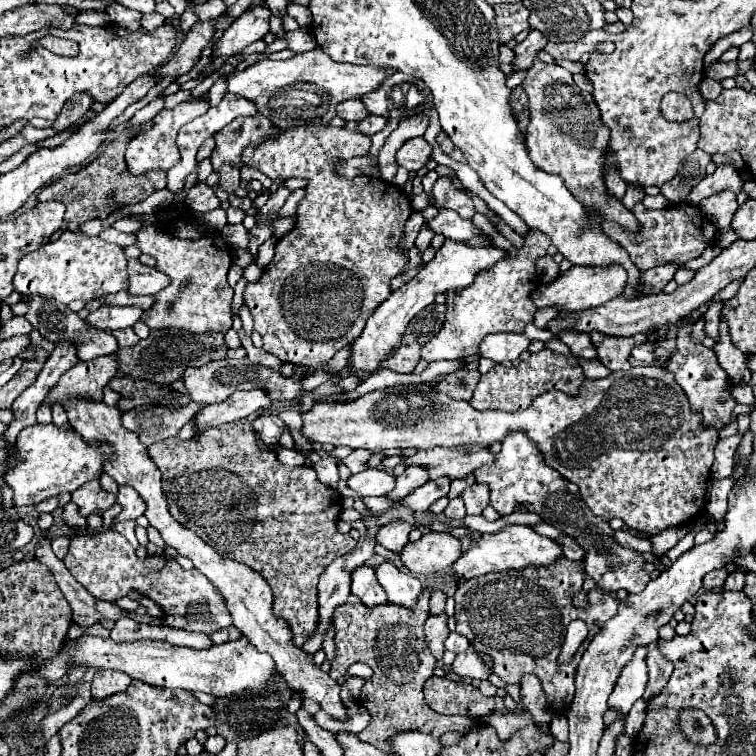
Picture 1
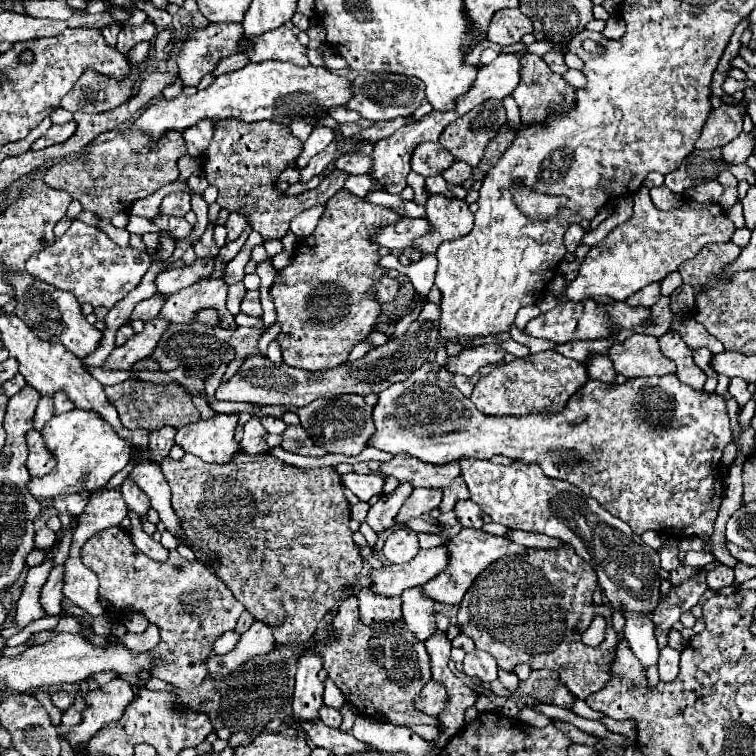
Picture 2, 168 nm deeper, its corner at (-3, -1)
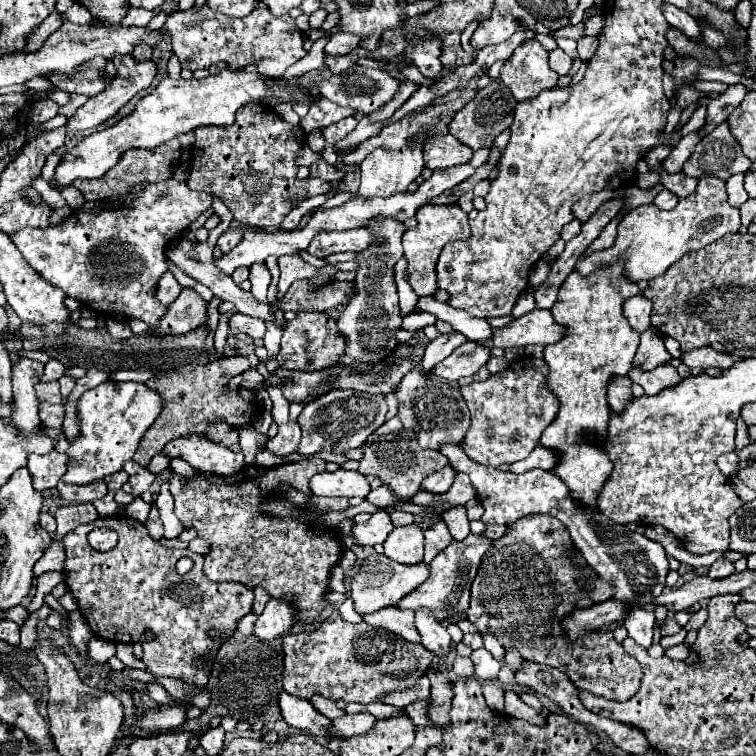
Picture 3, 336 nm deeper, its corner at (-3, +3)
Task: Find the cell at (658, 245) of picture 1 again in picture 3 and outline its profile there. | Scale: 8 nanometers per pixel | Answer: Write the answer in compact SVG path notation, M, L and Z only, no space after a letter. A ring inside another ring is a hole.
M700 176L696 192L686 198L680 198L674 210L660 210L654 204L634 208L618 224L618 236L614 246L602 252L592 252L590 256L580 256L576 262L576 270L588 276L594 270L604 268L622 258L626 262L624 266L626 276L632 282L652 280L664 274L664 270L668 270L668 266L678 262L678 258L684 256L686 252L700 250L726 234L738 232L738 228L740 228L740 210L728 204L726 182L716 176Z

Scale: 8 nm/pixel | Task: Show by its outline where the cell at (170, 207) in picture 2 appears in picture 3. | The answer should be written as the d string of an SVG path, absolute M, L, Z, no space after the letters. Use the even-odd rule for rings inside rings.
M168 178L156 184L142 184L142 192L130 204L118 204L102 208L102 212L92 214L84 210L74 210L62 224L40 228L22 228L10 238L28 264L52 286L64 290L70 298L82 302L84 306L114 318L138 318L144 320L150 328L156 328L158 322L166 316L168 304L162 304L154 298L158 290L158 280L168 270L166 262L166 244L180 238L188 226L212 206L212 196L204 192L194 192L176 178Z

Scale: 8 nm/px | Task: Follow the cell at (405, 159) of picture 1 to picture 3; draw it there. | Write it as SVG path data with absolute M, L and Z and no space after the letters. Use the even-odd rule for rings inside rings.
M452 134L444 138L430 138L424 144L424 162L430 170L452 168L458 164L470 162L474 150L466 144L460 144Z

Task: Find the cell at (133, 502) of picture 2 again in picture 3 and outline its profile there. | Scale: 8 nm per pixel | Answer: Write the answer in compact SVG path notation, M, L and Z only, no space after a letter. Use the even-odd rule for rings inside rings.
M132 460L124 464L124 470L130 474L130 484L132 484L132 488L134 488L134 496L140 496L142 492L146 492L146 490L152 486L154 478L156 478L150 470L138 466L138 464L132 462Z

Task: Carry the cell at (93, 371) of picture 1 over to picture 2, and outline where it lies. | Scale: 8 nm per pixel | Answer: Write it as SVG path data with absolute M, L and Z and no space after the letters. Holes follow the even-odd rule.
M154 318L154 320L146 322L144 332L134 334L124 346L114 348L110 352L110 356L106 358L106 362L102 364L102 368L104 370L130 370L138 360L152 354L160 334L164 334L168 324L170 322L164 318Z

